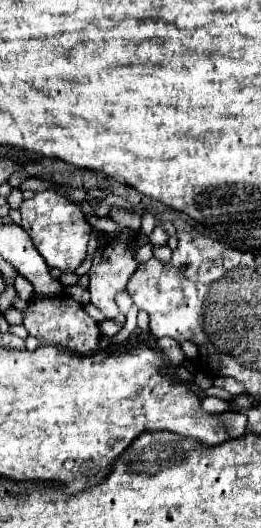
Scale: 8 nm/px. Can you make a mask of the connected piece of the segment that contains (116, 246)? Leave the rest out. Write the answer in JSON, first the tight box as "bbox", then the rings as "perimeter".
{"bbox":[89,234,139,320],"perimeter":[[[111,234],[111,238],[105,238],[89,270],[91,304],[97,306],[107,320],[119,314],[115,294],[125,290],[127,280],[139,266],[133,250],[127,248],[127,240],[127,234]]]}

